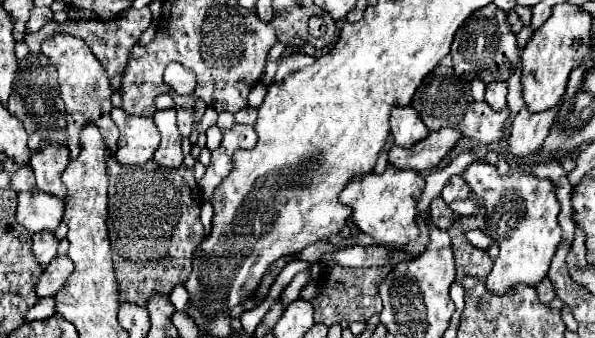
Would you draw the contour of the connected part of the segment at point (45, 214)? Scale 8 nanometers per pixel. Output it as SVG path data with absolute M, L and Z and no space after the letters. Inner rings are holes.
M18 193L16 221L32 235L50 231L54 233L64 215L64 201L50 193Z

